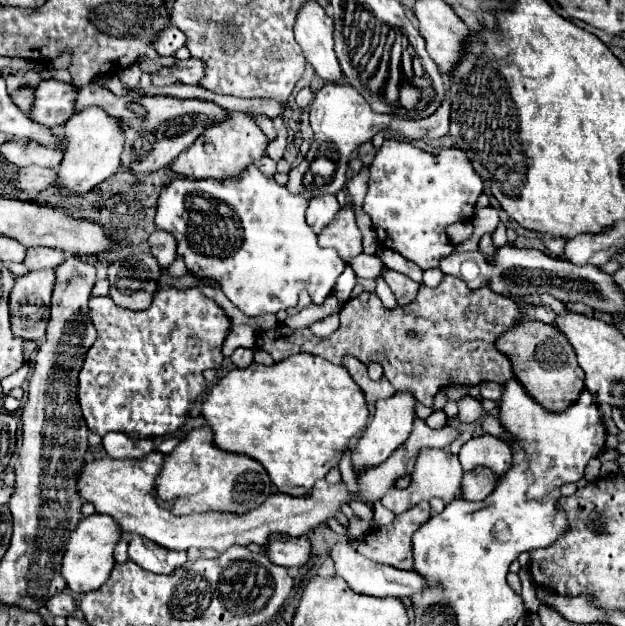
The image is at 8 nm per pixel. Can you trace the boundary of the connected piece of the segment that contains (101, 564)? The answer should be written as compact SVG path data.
M90 514L88 518L80 520L80 524L76 526L76 530L70 536L70 542L66 544L66 554L62 560L62 576L68 582L68 588L76 594L86 594L90 590L100 588L116 560L114 560L114 550L116 544L122 540L124 532L120 532L120 524L116 524L116 520L112 520L112 516L100 516L100 514Z

